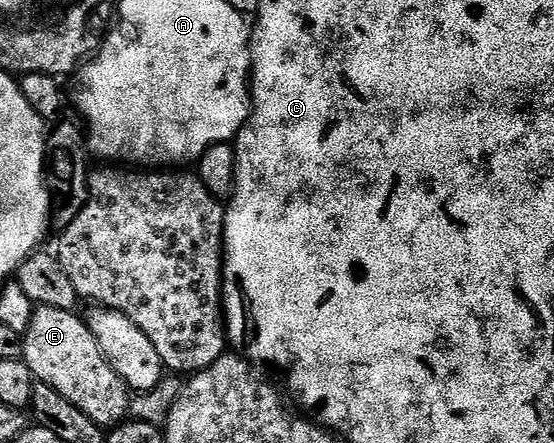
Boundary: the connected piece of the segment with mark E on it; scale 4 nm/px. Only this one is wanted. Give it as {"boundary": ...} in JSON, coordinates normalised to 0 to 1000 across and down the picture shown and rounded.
{"boundary":[[[81,688],[63,691],[58,700],[58,718],[54,734],[43,754],[43,804],[40,813],[51,822],[54,837],[65,849],[67,862],[76,869],[90,871],[97,883],[105,883],[105,892],[112,892],[112,901],[119,901],[126,910],[134,910],[134,919],[141,919],[141,928],[148,928],[148,937],[155,937],[166,953],[182,964],[208,964],[233,939],[233,903],[235,880],[224,867],[222,856],[209,844],[199,828],[199,819],[191,819],[191,810],[184,801],[184,792],[177,783],[177,774],[170,765],[170,756],[159,745],[159,727],[150,713],[135,716],[139,709],[126,698],[106,698],[105,693],[83,693]]]}

